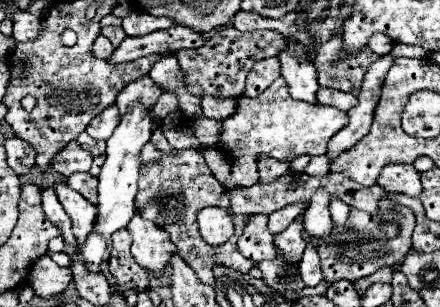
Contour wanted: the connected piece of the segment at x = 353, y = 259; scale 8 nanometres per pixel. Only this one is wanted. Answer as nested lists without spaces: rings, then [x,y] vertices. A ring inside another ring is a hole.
[[[380,199],[378,205],[380,205],[380,209],[374,215],[370,215],[366,211],[350,209],[346,223],[334,229],[330,241],[318,241],[318,239],[310,241],[312,245],[316,243],[316,251],[320,255],[320,267],[322,267],[322,275],[324,275],[326,283],[336,283],[340,279],[348,279],[350,283],[354,283],[366,275],[372,275],[380,267],[398,267],[404,261],[404,257],[412,249],[412,231],[416,225],[414,213],[402,205],[396,209],[388,209],[386,207],[386,205],[390,205],[388,199]],[[386,221],[400,225],[400,231],[394,239],[388,239],[380,231],[380,223],[386,223]]]

